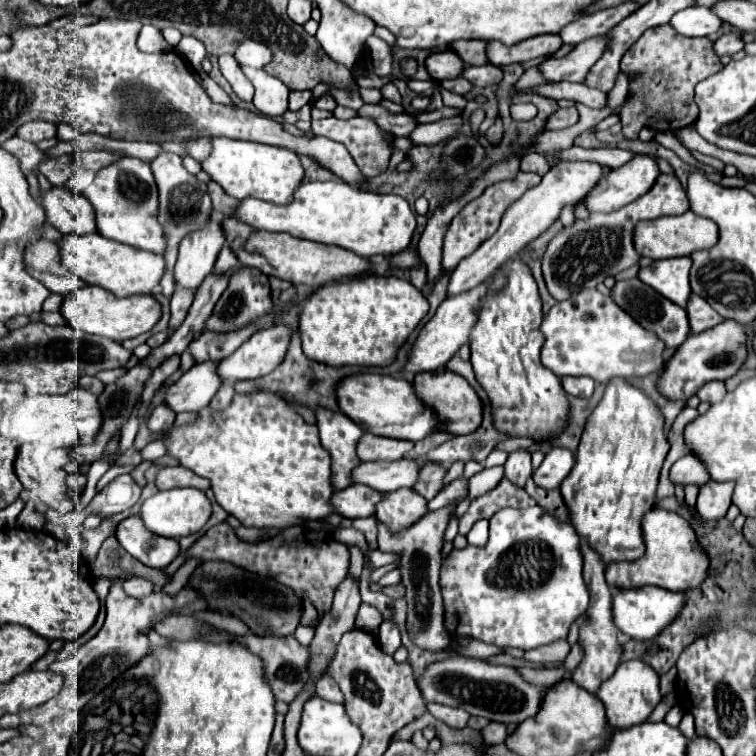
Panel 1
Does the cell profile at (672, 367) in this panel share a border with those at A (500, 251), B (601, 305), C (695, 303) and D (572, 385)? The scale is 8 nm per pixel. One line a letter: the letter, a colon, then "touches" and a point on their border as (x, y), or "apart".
A: apart
B: touches (664, 364)
C: touches (708, 328)
D: apart

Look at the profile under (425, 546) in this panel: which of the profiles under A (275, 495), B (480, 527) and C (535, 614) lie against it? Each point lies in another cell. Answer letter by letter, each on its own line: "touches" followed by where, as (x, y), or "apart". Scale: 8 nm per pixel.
A: apart
B: apart
C: touches (442, 600)

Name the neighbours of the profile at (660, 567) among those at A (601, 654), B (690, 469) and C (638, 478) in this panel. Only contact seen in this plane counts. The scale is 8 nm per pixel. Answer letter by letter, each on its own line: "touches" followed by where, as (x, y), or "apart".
A: touches (612, 603)
B: apart
C: touches (643, 542)

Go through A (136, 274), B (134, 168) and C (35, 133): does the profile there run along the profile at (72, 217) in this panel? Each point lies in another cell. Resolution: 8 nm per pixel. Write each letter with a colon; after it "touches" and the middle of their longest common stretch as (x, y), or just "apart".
A: touches (79, 235)
B: touches (92, 211)
C: apart

